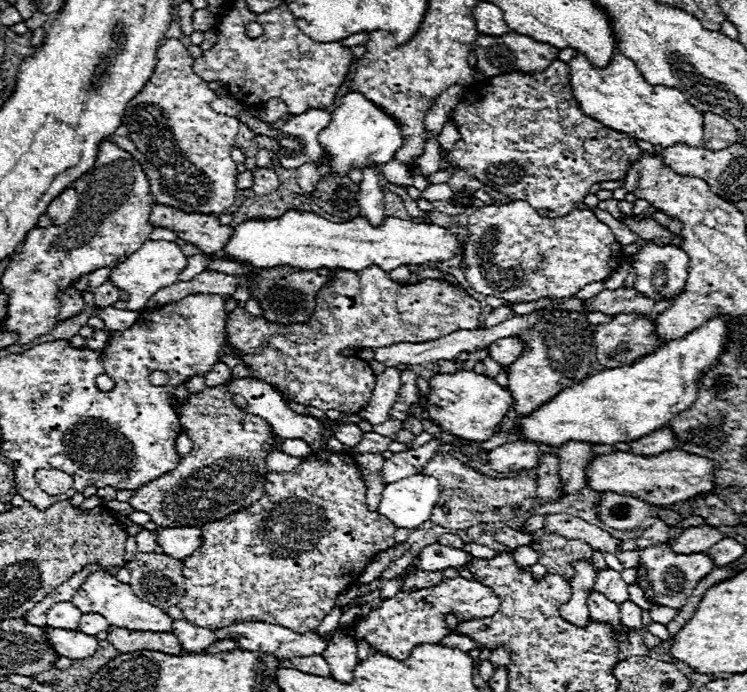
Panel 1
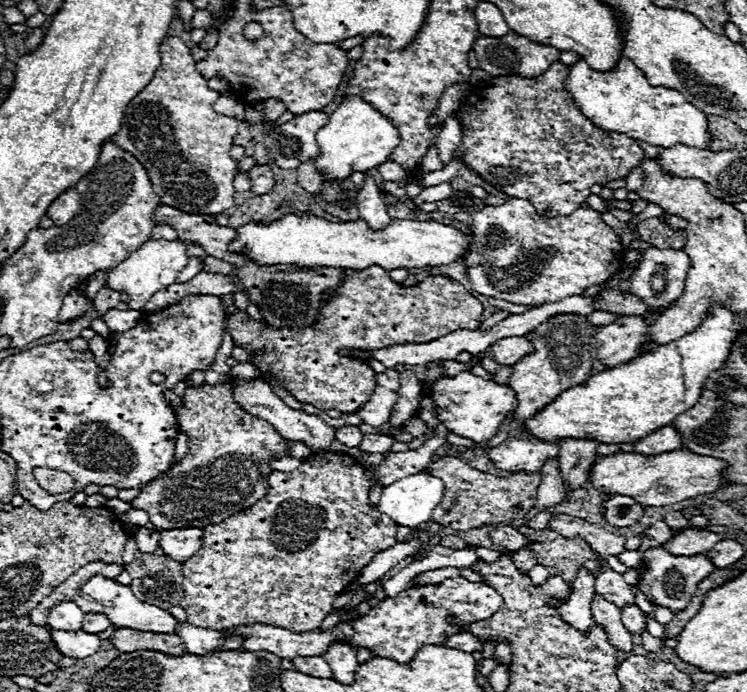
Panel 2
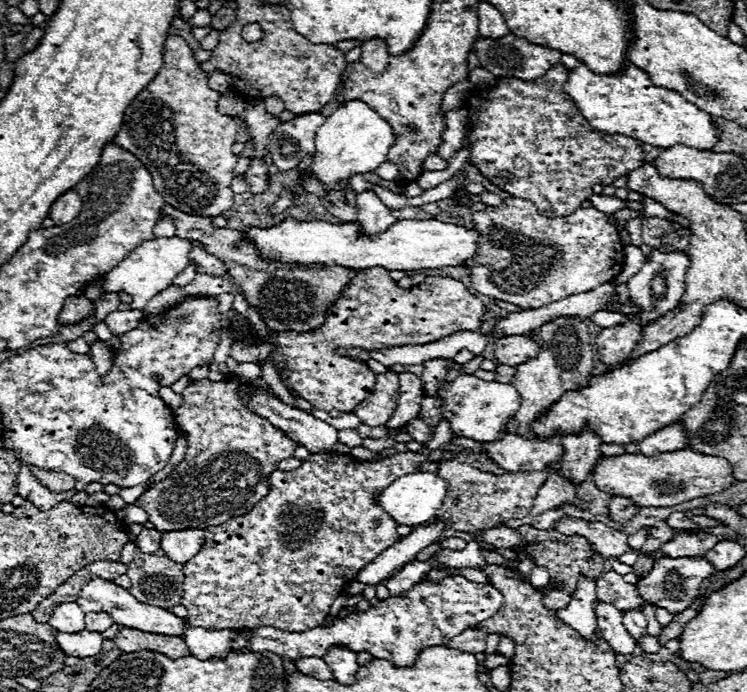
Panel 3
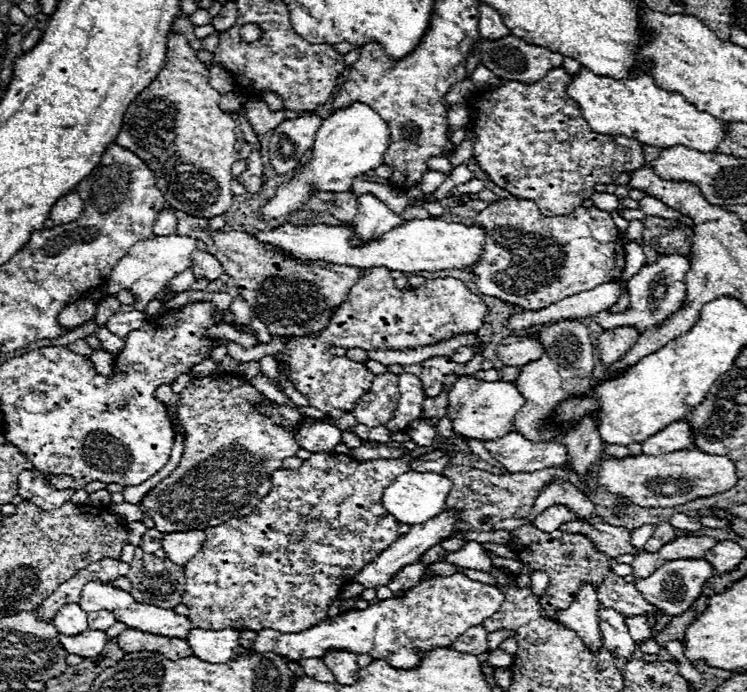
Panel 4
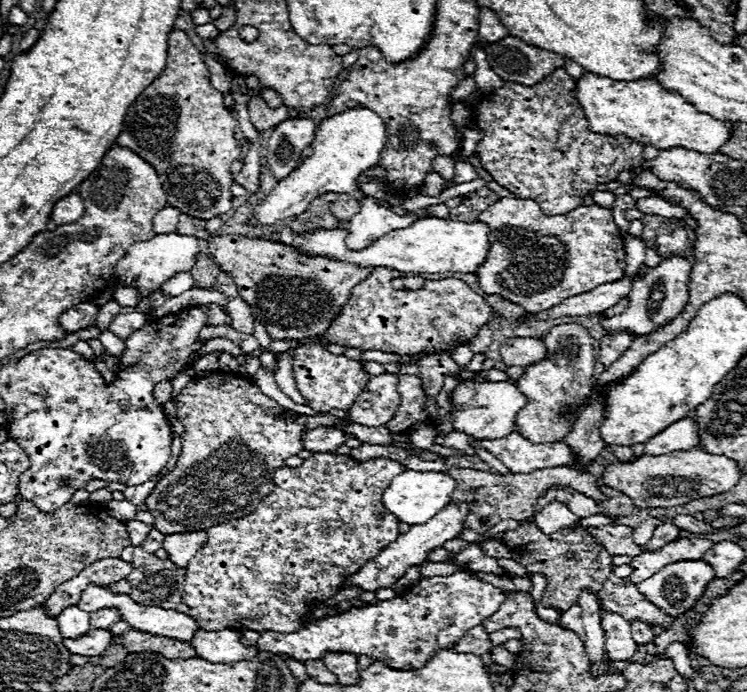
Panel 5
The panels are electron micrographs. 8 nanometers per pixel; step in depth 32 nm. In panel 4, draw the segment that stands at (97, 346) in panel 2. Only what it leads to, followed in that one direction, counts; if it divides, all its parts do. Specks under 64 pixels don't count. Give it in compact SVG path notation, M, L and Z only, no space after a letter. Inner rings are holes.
M94 348L92 354L90 354L90 360L94 362L98 374L102 374L102 376L110 376L112 374L112 360L114 360L114 356L110 352L106 352L104 348Z

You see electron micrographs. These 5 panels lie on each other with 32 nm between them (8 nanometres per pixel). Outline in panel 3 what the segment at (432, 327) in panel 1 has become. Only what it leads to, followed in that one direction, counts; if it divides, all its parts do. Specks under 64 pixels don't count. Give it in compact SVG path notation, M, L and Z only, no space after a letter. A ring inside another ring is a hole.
M366 268L366 270L358 270L358 276L354 276L354 280L344 288L342 296L326 310L326 322L316 330L302 332L302 334L270 330L268 340L262 340L254 332L252 324L248 320L242 320L238 314L230 320L230 330L236 334L238 340L248 338L252 342L252 346L260 346L264 342L276 344L278 348L274 352L270 352L268 358L272 360L278 376L282 378L282 382L292 392L296 392L300 398L308 400L316 410L354 412L354 408L362 400L366 400L366 394L372 392L376 374L364 362L358 362L358 360L352 360L352 358L346 358L346 356L338 356L338 354L334 354L334 350L338 350L338 348L376 350L376 348L392 348L392 346L406 346L406 344L428 344L428 342L440 340L444 336L450 336L452 332L458 332L458 330L476 332L482 324L482 316L484 316L482 300L472 296L468 292L468 288L454 278L430 276L418 286L400 288L390 278L390 272L386 268Z

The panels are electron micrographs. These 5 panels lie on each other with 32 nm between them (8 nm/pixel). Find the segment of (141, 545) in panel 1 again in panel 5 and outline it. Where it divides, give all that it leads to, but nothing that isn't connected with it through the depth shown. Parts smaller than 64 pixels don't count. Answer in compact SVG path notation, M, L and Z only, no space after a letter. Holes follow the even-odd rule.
M152 530L152 532L146 536L146 540L142 542L142 548L144 548L146 552L154 554L156 550L162 548L162 542L164 542L164 534L158 532L158 530Z

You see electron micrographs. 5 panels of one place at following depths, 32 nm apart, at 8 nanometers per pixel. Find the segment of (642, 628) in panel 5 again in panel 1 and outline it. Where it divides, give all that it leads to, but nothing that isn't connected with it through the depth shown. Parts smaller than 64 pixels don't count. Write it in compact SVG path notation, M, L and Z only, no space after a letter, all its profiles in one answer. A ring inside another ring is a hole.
M626 600L620 604L620 620L624 626L638 630L642 628L642 616L640 616L640 606L636 606L632 600Z

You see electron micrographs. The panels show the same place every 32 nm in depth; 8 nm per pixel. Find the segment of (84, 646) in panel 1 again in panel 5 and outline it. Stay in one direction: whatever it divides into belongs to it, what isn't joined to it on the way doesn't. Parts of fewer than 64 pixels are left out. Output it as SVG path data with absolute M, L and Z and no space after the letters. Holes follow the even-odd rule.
M90 630L84 636L78 636L76 640L64 638L64 644L70 654L80 654L80 656L100 656L108 644L116 644L118 638L112 636L108 630Z

